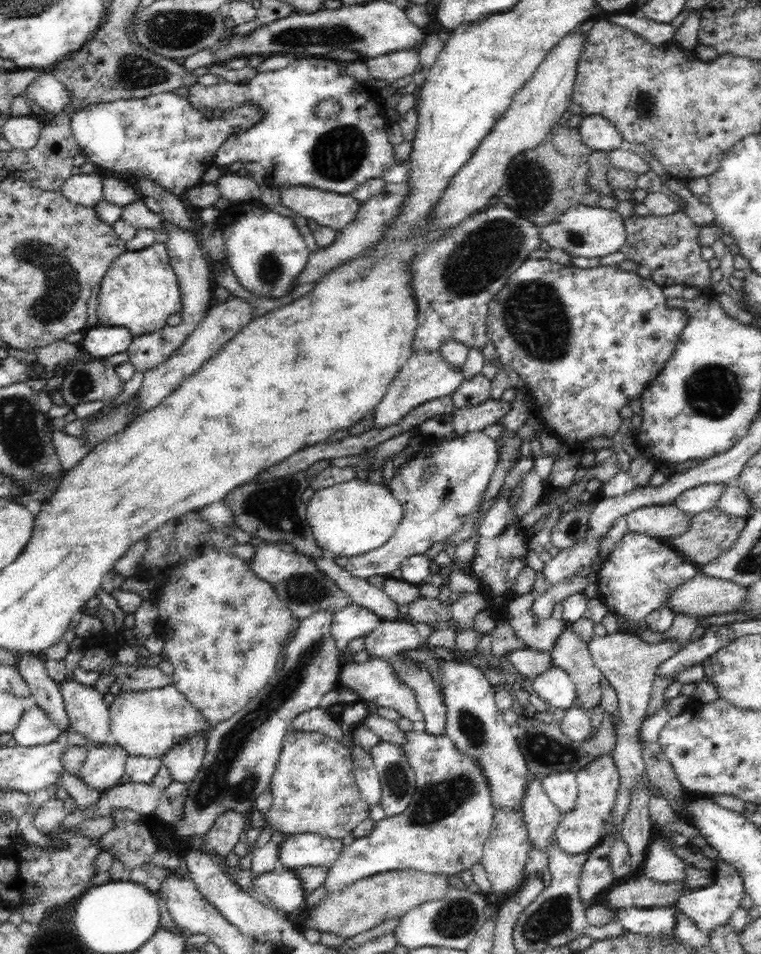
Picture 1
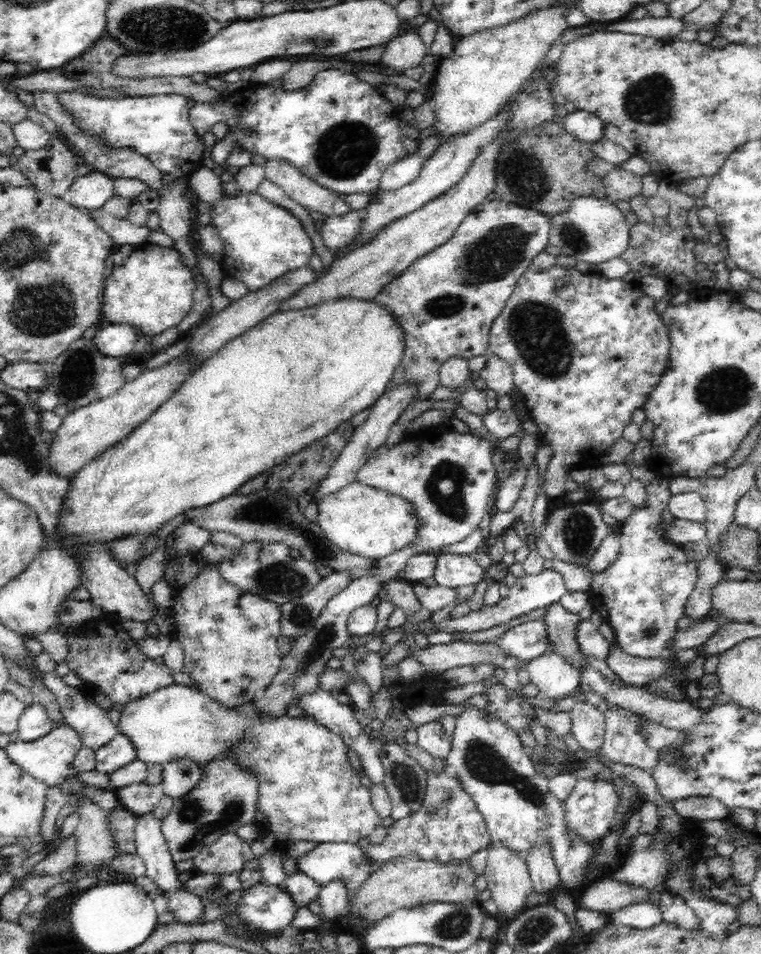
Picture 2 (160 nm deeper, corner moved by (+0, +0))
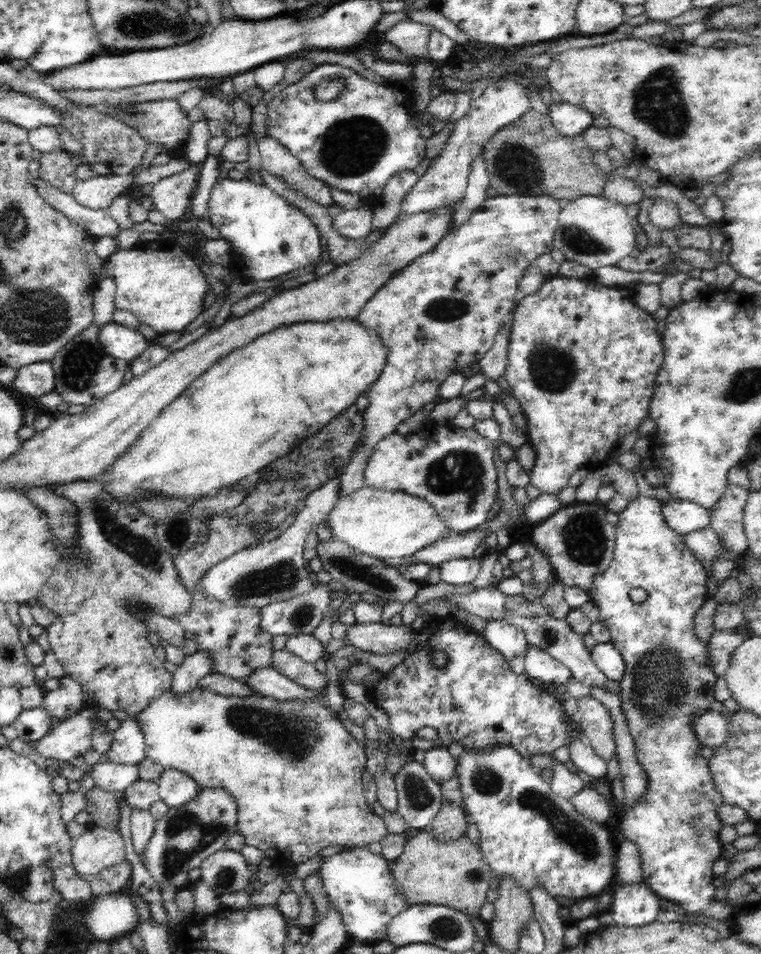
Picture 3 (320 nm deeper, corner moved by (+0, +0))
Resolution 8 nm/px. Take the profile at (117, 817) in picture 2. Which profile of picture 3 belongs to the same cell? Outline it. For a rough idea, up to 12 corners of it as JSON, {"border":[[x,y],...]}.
{"border":[[94,786],[86,792],[92,824],[120,824],[118,795]]}

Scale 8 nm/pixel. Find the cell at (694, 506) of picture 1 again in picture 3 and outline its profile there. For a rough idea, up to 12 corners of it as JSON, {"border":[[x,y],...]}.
{"border":[[671,498],[666,524],[680,536],[710,526],[710,511]]}

